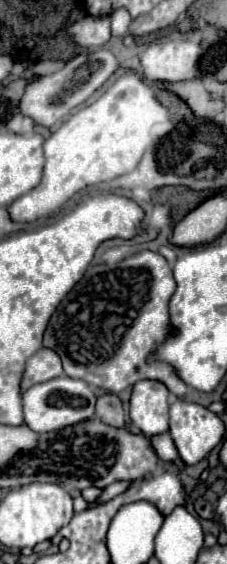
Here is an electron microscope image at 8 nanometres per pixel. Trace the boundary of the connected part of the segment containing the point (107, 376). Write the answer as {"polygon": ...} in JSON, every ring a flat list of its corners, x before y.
{"polygon":[[141,251,117,265,93,265,53,313,43,337,43,347,61,355,63,369,69,377,83,379,103,391,119,393,139,379,157,379,165,383,173,395,183,397,189,387,181,377,177,377,165,361,149,361,149,353,153,353,153,349,157,349,157,345,169,335,169,297,173,297,173,289,177,289,173,269,163,255,153,251]]}

